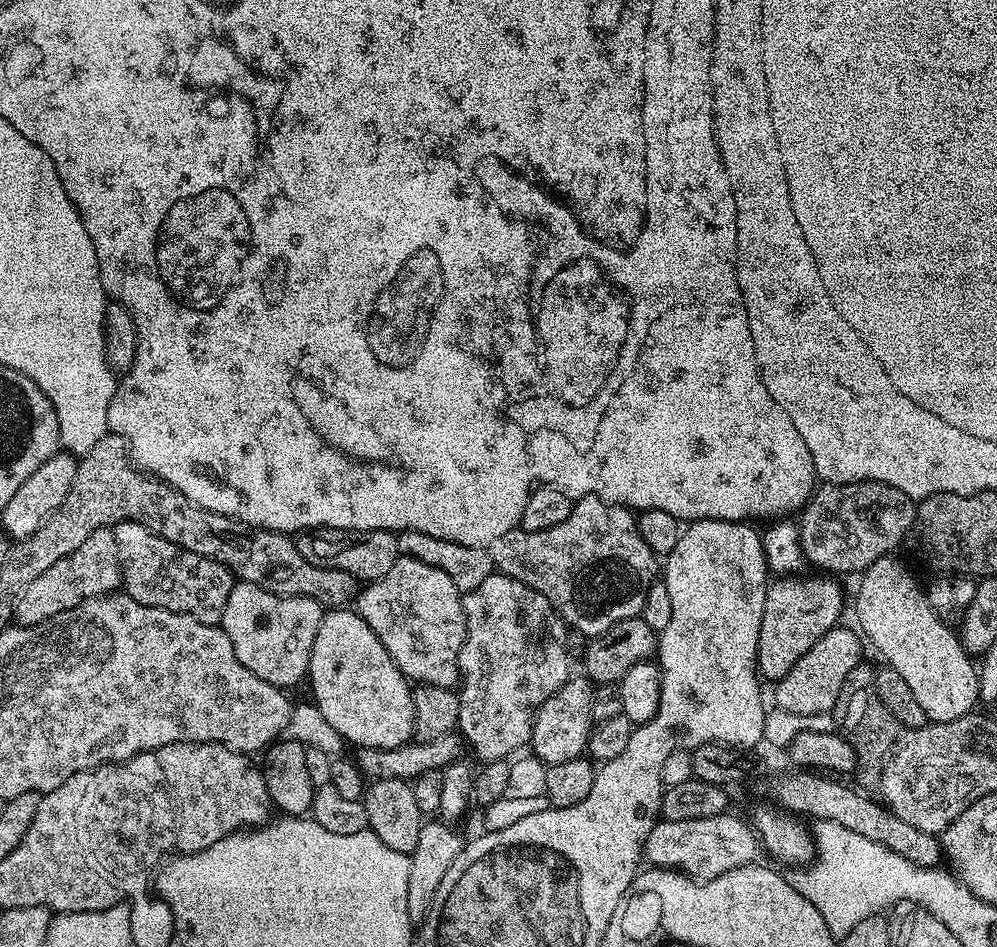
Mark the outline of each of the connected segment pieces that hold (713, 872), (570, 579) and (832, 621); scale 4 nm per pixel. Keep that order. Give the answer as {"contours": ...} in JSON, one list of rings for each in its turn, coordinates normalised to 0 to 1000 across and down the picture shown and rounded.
{"contours":[[[[734,861],[696,864],[692,868],[663,865],[648,885],[645,907],[660,917],[681,919],[699,931],[715,929],[720,923],[728,923],[728,919],[755,911],[759,907],[760,884],[749,865],[741,866]]],[[[584,524],[577,529],[568,551],[552,555],[552,560],[528,562],[517,558],[514,562],[495,568],[491,577],[493,599],[544,627],[558,641],[558,646],[566,654],[571,664],[580,666],[586,674],[593,674],[612,665],[616,657],[624,657],[633,650],[642,650],[646,644],[646,633],[651,619],[656,615],[654,603],[659,603],[660,588],[644,572],[640,564],[638,545],[635,537],[622,532],[611,532],[598,524]]],[[[786,606],[770,617],[764,644],[764,665],[758,683],[758,703],[767,719],[783,718],[796,699],[820,678],[820,674],[840,662],[842,655],[839,654],[847,642],[847,625],[839,614],[842,611],[830,606],[806,607]]]]}

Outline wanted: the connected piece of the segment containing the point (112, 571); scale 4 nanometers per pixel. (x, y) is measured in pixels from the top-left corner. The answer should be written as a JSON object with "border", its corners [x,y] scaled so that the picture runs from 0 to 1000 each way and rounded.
{"border":[[[99,558],[66,589],[58,589],[50,602],[38,606],[30,619],[16,634],[14,655],[17,660],[37,659],[54,648],[62,648],[82,635],[95,629],[107,629],[121,620],[120,599],[118,598],[118,579],[114,577],[112,558]]]}

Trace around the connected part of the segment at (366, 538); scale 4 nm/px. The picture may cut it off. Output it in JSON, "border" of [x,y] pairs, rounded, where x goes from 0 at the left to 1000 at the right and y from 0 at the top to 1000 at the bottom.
{"border":[[[311,558],[307,562],[300,563],[296,567],[296,572],[299,585],[303,585],[303,589],[307,589],[307,593],[331,602],[347,602],[347,606],[354,608],[358,615],[372,615],[383,610],[383,606],[387,606],[391,602],[391,598],[395,598],[395,593],[402,588],[397,571],[397,563],[388,562],[387,560],[352,562],[342,558]]]}

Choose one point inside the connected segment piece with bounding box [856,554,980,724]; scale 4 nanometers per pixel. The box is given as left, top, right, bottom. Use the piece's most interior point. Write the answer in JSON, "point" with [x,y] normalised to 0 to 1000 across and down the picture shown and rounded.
{"point":[895,642]}

